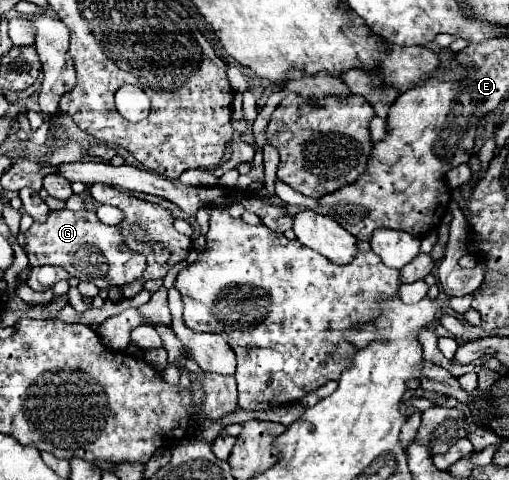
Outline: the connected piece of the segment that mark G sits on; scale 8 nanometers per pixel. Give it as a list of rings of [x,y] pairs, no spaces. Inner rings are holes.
[[[53,210],[45,224],[33,224],[25,234],[29,266],[61,266],[79,280],[91,280],[101,290],[111,286],[127,286],[141,278],[145,256],[133,252],[117,226],[103,224],[95,212],[87,210]]]

